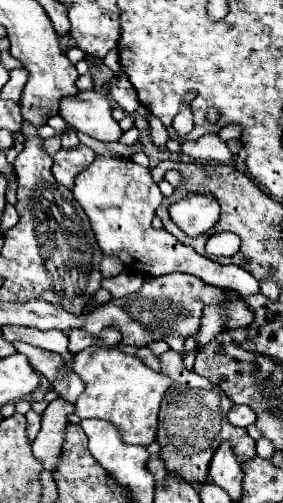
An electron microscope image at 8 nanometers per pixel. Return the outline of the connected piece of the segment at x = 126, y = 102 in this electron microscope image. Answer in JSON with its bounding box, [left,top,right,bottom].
[110,74,140,112]

